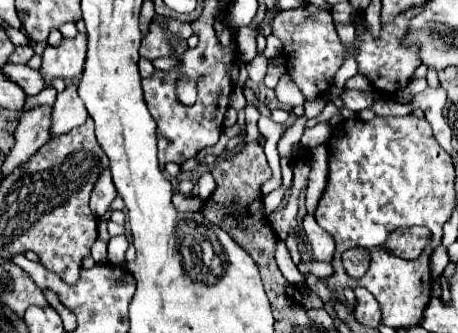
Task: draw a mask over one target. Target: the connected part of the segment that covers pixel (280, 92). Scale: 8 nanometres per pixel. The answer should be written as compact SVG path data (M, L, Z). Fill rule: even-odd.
M285 74L278 82L275 93L277 99L289 107L297 107L297 105L303 105L303 95L299 93L297 85L291 81L291 77Z

